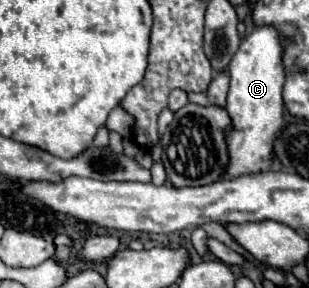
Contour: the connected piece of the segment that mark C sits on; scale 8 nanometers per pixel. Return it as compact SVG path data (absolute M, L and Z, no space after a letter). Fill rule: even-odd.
M256 26L240 44L238 52L230 62L230 92L226 110L232 118L232 130L228 132L230 164L224 178L240 174L262 172L270 168L272 142L282 128L282 86L284 86L284 64L282 56L292 38L282 36L276 26Z

